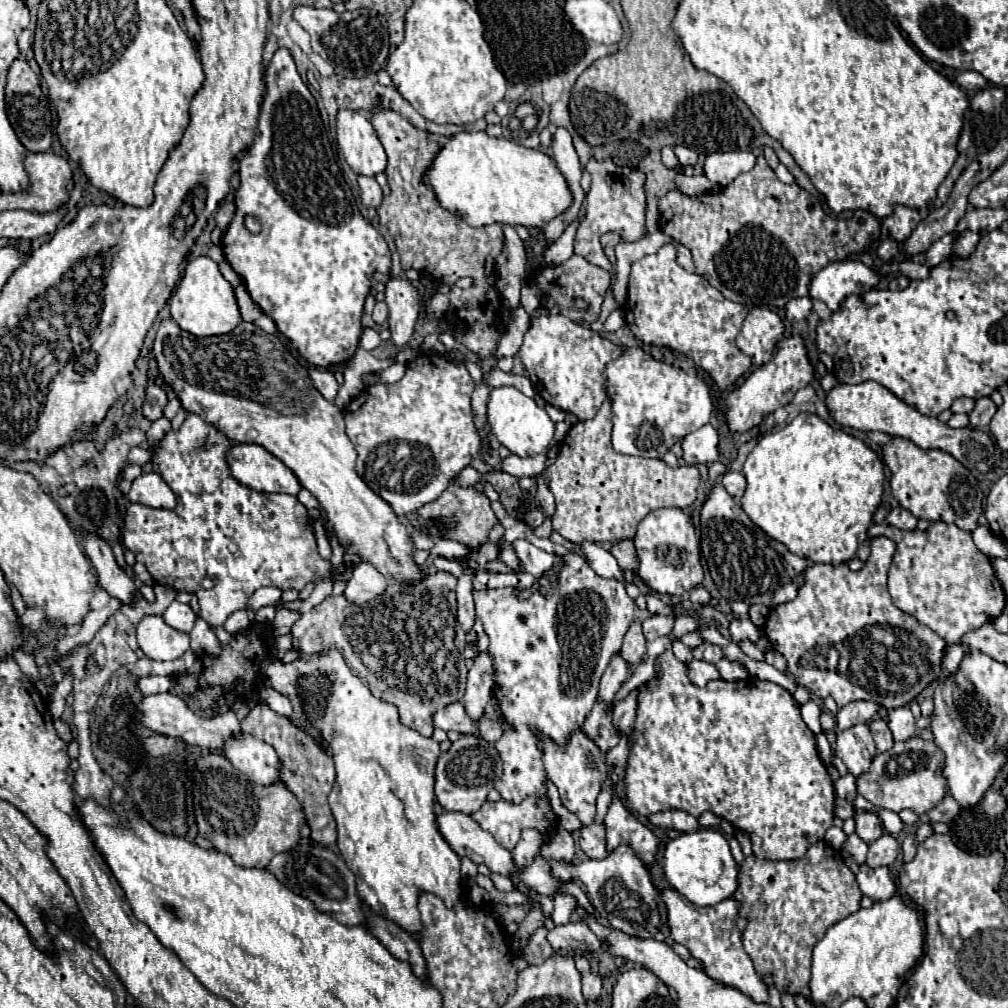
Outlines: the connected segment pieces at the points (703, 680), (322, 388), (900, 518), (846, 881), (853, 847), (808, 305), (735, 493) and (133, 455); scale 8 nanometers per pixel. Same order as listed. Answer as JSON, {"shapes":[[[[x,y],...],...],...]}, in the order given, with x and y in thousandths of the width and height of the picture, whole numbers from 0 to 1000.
{"shapes":[[[[687,654],[683,658],[683,672],[688,680],[692,682],[698,682],[700,678],[708,676],[708,674],[714,674],[714,668],[710,664],[710,660],[702,658],[702,656],[694,656],[694,654]]],[[[308,364],[306,370],[308,370],[308,376],[310,376],[310,380],[313,382],[313,386],[319,390],[319,394],[321,394],[323,398],[331,398],[331,394],[333,394],[333,390],[335,390],[335,384],[337,384],[337,382],[333,380],[329,368]]],[[[895,503],[885,505],[885,507],[881,509],[879,517],[881,517],[883,521],[891,523],[891,525],[909,525],[909,519],[911,519],[911,515],[909,515],[903,507],[899,507],[899,505],[895,505]]],[[[808,836],[796,852],[790,854],[762,854],[744,848],[734,858],[732,884],[726,888],[732,894],[732,908],[742,914],[736,934],[738,941],[744,947],[750,963],[758,969],[760,975],[770,975],[774,983],[796,985],[802,989],[802,971],[804,971],[804,951],[806,939],[817,930],[821,920],[835,914],[839,908],[845,908],[853,902],[855,884],[851,882],[847,866],[839,860],[833,846],[827,844],[821,836]]],[[[845,826],[845,828],[839,830],[839,834],[837,834],[837,838],[835,838],[835,844],[841,844],[841,846],[847,850],[847,854],[849,854],[851,858],[855,858],[855,856],[859,854],[861,838],[859,838],[849,826]]],[[[792,295],[792,297],[784,297],[784,301],[780,301],[780,316],[782,318],[796,318],[800,316],[800,313],[806,307],[806,297],[804,295]]],[[[720,467],[716,471],[716,481],[718,485],[728,493],[728,497],[732,497],[740,485],[740,475],[736,469],[730,469],[730,467]]],[[[133,443],[131,447],[129,447],[129,451],[127,451],[127,457],[129,459],[135,459],[135,461],[145,461],[147,457],[151,455],[151,449],[145,445],[145,443]]]]}

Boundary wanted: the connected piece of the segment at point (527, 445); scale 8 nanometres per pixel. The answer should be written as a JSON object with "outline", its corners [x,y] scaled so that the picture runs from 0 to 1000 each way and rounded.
{"outline":[[[506,382],[488,386],[484,396],[484,422],[488,432],[492,432],[492,436],[514,453],[528,453],[542,447],[550,434],[550,418],[544,414],[544,410],[536,406],[530,396]]]}

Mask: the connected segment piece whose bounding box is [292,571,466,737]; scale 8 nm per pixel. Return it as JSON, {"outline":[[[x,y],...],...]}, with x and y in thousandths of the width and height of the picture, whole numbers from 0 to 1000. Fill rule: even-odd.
{"outline":[[[429,566],[411,578],[399,578],[397,574],[387,576],[381,590],[371,594],[369,600],[345,598],[341,590],[323,592],[290,620],[290,644],[304,652],[319,650],[327,642],[339,646],[347,666],[367,682],[369,689],[395,701],[399,719],[429,731],[429,707],[435,701],[456,695],[462,684],[460,650],[454,646],[458,642],[452,642],[452,624],[456,624],[452,616],[452,578],[454,574],[448,568]]]}

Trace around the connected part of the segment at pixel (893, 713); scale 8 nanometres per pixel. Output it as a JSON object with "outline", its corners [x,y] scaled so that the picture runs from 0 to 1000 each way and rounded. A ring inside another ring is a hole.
{"outline":[[[901,699],[881,705],[881,721],[885,725],[887,735],[899,735],[909,729],[909,715],[907,715]]]}

